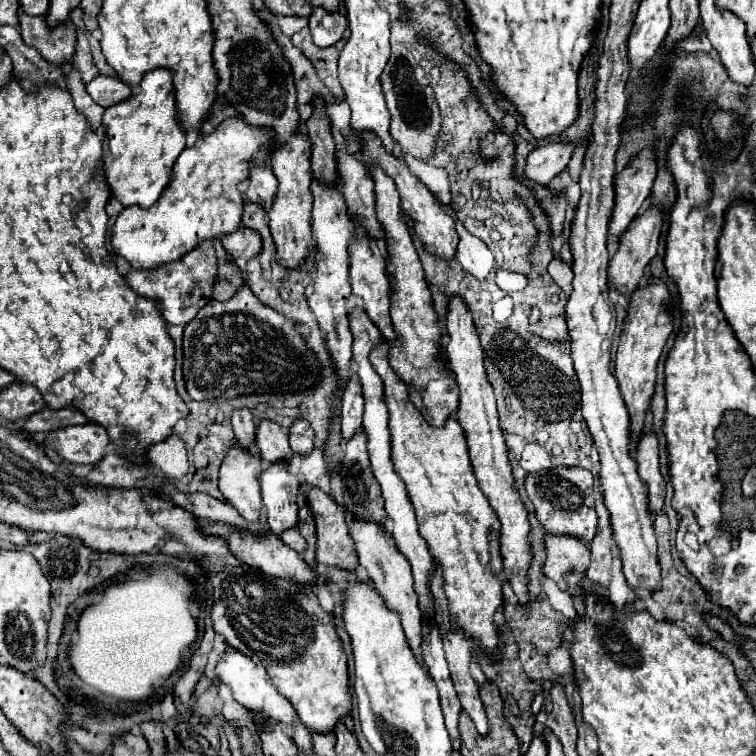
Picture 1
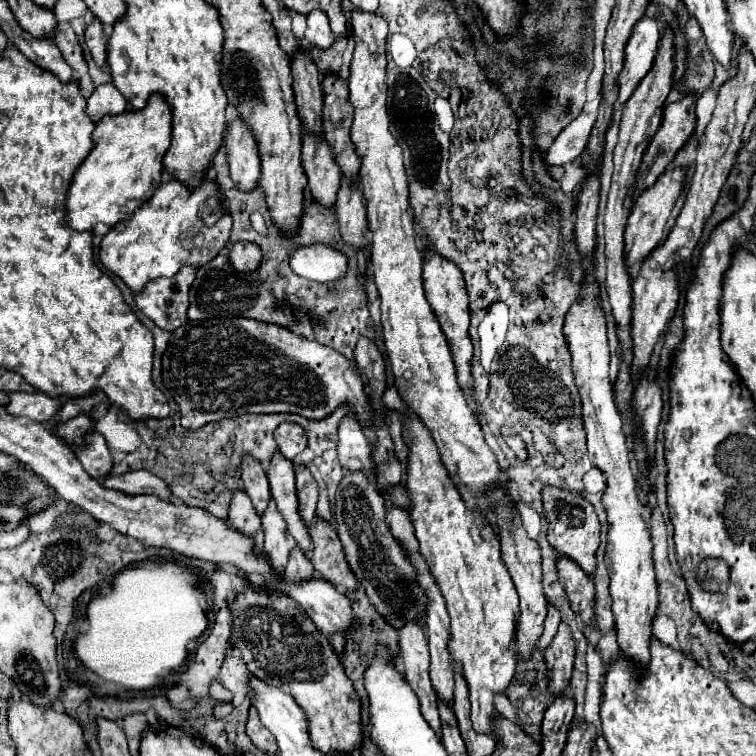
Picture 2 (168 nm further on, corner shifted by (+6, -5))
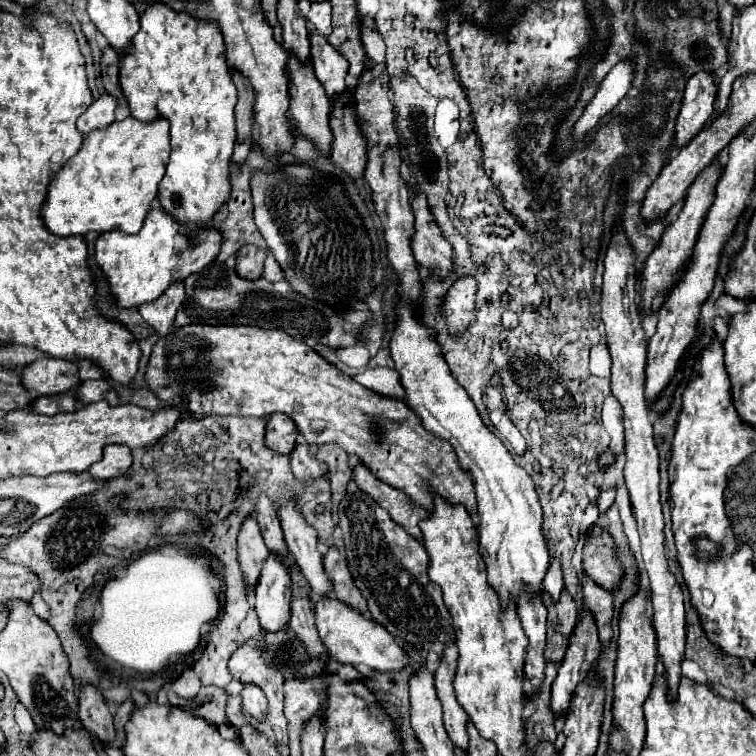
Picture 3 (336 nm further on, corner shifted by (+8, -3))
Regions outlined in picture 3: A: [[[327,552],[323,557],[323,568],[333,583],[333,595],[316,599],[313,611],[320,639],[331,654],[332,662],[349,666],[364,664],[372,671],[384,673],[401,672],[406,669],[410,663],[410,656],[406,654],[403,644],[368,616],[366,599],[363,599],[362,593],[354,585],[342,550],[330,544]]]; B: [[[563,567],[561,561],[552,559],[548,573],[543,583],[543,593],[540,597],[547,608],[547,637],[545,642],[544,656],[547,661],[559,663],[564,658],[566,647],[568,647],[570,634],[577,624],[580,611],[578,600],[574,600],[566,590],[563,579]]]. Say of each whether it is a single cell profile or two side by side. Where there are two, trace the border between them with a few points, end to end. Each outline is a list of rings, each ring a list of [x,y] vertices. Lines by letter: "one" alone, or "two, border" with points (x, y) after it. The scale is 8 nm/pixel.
A: two, border (332, 596), (360, 613), (367, 614)
B: two, border (564, 586), (559, 595), (554, 599), (546, 592), (543, 593)

